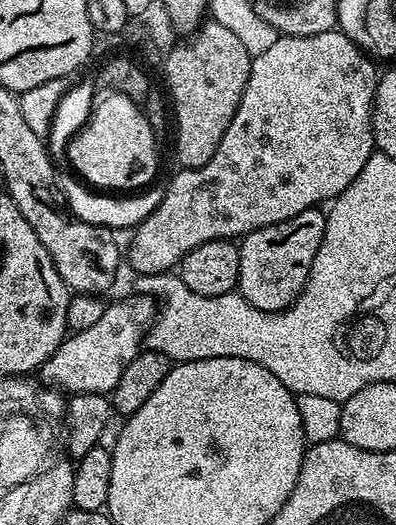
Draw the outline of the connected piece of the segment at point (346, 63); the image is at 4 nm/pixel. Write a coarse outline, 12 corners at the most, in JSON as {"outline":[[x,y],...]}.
{"outline":[[337,28],[250,63],[216,155],[133,230],[135,274],[339,197],[380,73]]}

